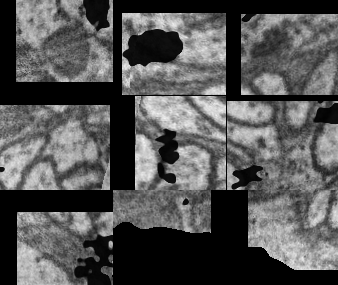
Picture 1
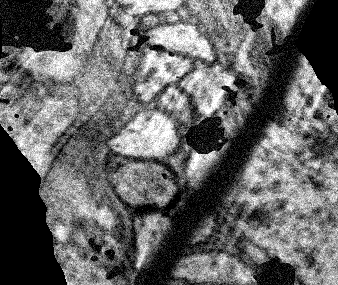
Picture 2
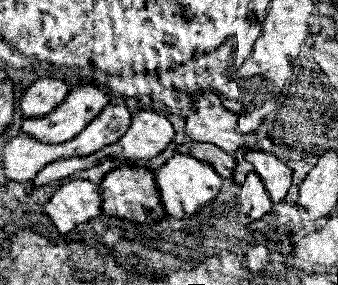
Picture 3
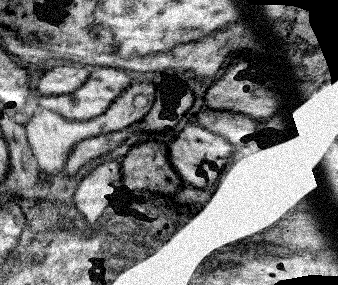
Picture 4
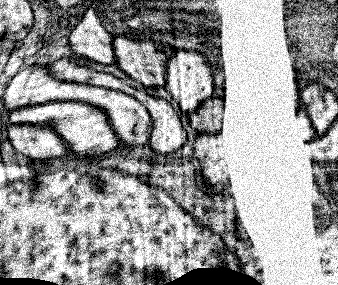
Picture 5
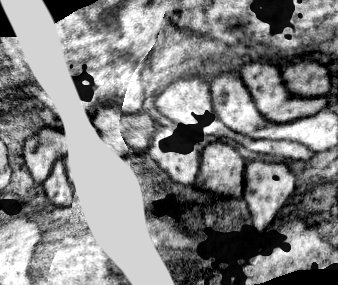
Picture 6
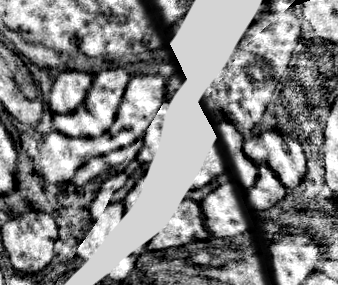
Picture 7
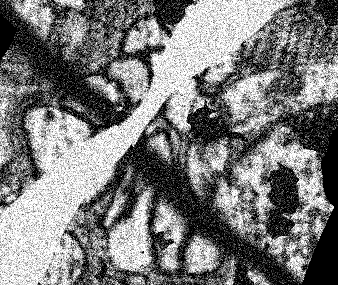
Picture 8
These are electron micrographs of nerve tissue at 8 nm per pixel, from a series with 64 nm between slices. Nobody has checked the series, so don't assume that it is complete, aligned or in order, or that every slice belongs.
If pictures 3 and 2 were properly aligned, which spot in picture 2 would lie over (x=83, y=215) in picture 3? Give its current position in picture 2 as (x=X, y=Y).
(x=144, y=243)

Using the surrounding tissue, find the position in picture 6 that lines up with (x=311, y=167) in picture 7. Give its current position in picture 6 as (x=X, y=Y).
(x=23, y=158)

